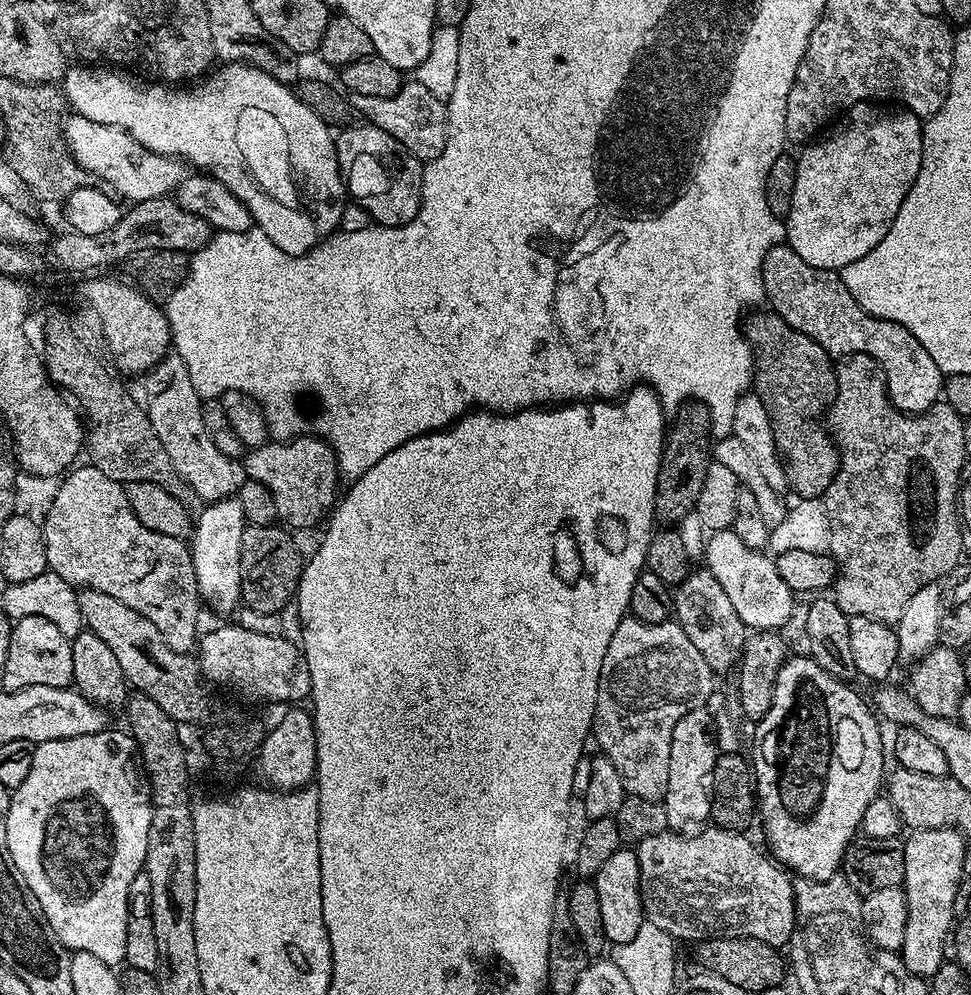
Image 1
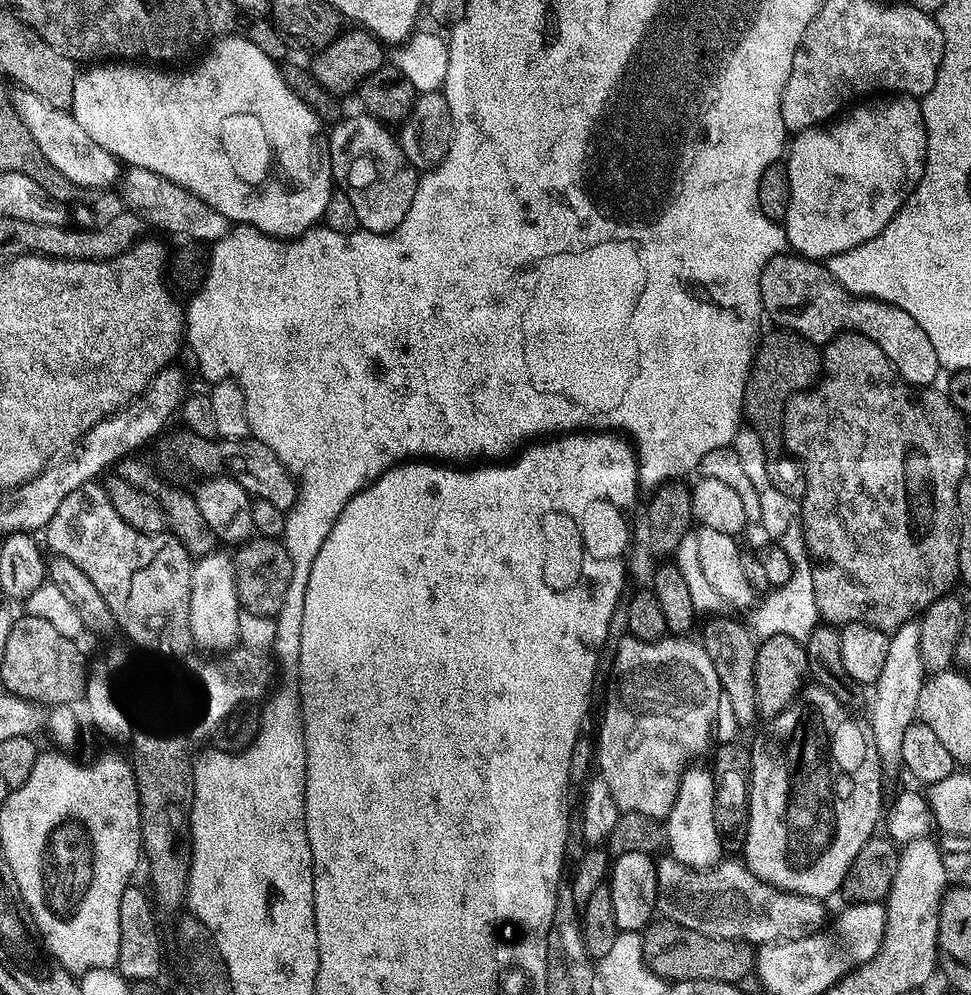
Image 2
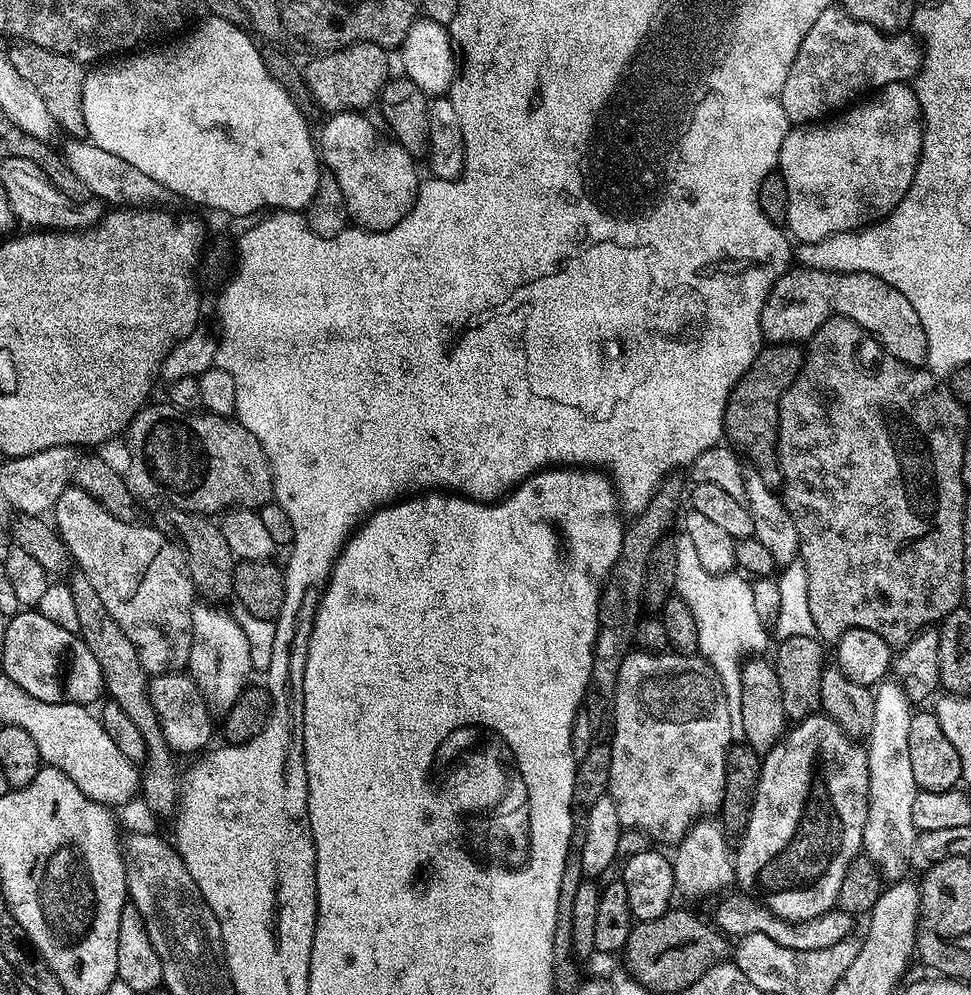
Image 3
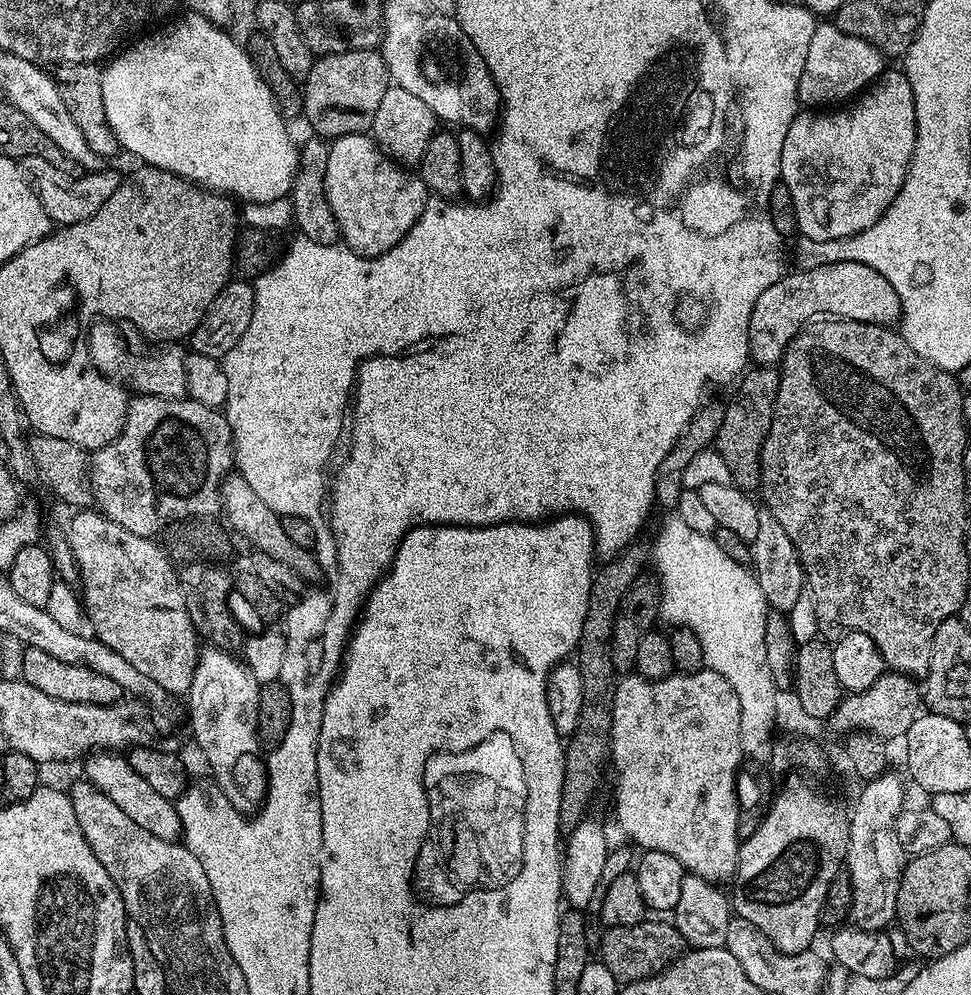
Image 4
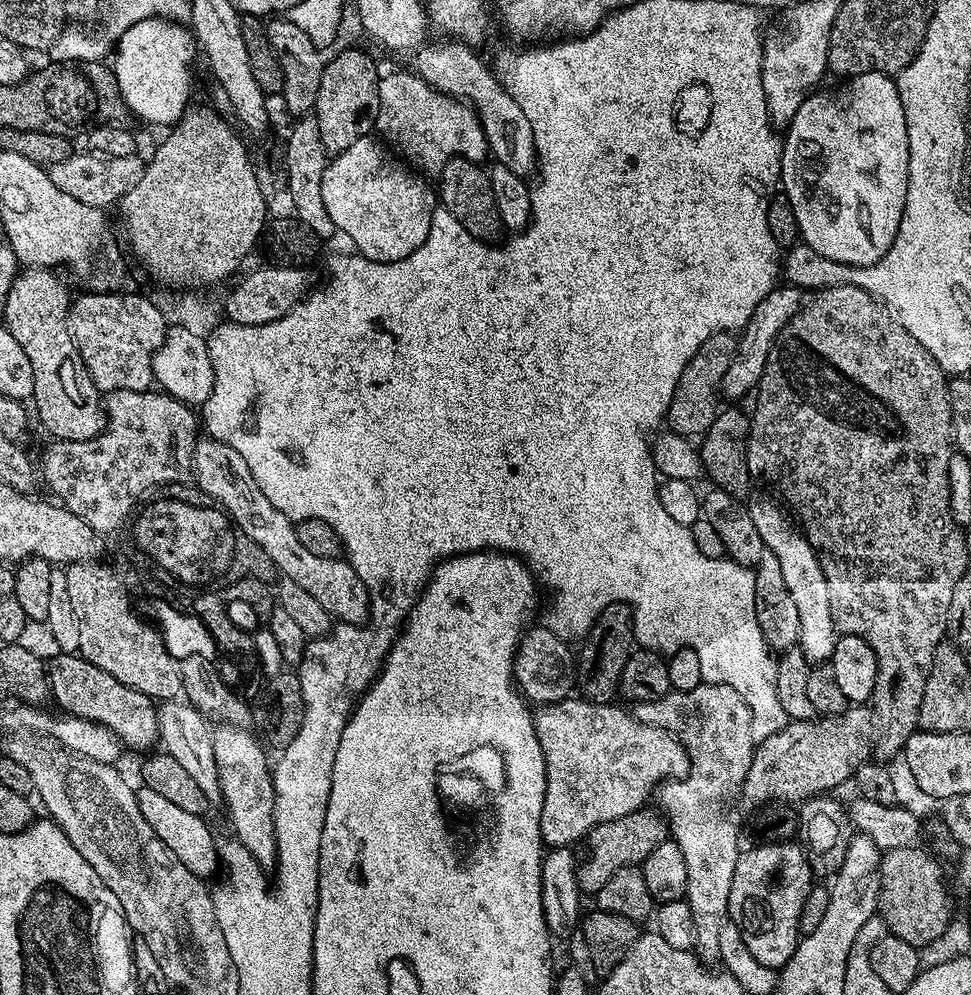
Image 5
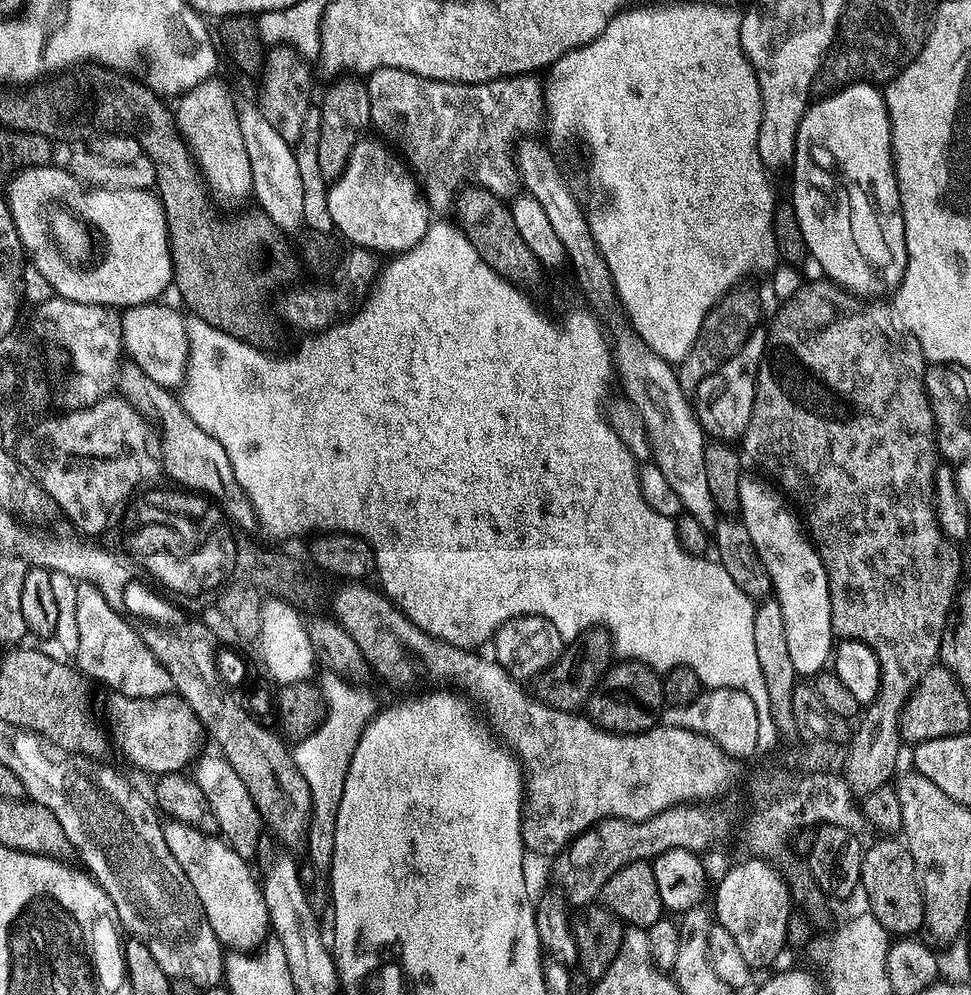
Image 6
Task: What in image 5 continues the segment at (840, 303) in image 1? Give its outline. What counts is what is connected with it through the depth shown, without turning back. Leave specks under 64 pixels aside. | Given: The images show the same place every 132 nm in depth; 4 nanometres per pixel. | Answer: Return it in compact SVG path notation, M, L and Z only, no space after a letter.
M777 286L772 289L762 302L754 310L754 314L748 320L743 330L739 333L738 343L736 345L736 357L734 362L730 362L730 370L726 370L722 392L725 397L729 396L729 401L740 402L744 395L751 393L757 387L764 373L766 358L772 349L772 343L776 341L776 336L786 327L788 320L794 318L802 307L801 289L791 286Z

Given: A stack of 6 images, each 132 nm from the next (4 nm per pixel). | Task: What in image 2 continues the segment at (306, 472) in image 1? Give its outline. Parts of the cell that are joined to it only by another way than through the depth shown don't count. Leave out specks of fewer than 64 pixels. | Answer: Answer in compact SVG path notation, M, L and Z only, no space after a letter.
M189 430L172 431L165 431L154 444L154 449L156 448L154 464L165 477L176 478L172 476L188 475L204 476L200 478L215 478L225 475L237 480L239 484L243 484L248 489L248 495L257 500L269 500L274 502L274 506L285 510L294 506L297 490L295 479L292 473L285 468L284 463L276 457L274 450L270 450L270 446L266 446L261 440L255 438L245 438L243 440L208 439Z

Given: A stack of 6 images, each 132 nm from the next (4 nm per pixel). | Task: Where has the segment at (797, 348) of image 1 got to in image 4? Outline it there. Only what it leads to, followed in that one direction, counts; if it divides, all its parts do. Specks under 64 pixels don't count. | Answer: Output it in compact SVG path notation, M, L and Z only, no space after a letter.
M749 367L735 385L737 396L724 404L722 426L718 426L714 441L716 452L726 458L732 483L749 494L755 493L760 486L760 455L764 439L770 430L772 407L776 405L779 381L780 374L775 367Z

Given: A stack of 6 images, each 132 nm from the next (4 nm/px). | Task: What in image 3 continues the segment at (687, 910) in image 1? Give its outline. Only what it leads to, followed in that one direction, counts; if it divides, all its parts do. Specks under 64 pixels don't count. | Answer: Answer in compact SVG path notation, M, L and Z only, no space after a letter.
M735 895L728 897L721 904L716 914L717 918L714 919L715 927L729 937L739 938L746 934L760 933L766 934L766 938L774 938L778 946L786 946L790 950L826 950L826 946L834 946L834 942L847 940L853 935L854 916L850 913L833 910L818 918L793 922L773 915L768 908L751 896Z

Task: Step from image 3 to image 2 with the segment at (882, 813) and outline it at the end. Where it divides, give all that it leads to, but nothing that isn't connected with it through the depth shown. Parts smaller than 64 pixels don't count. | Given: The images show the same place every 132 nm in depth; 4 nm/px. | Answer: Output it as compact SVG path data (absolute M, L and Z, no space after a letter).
M919 623L904 624L888 637L888 649L886 650L886 662L882 666L882 678L876 680L874 685L876 697L873 700L871 697L870 700L870 708L872 704L872 728L870 724L870 735L872 744L876 747L876 753L880 759L880 767L885 773L894 771L896 767L899 769L903 765L902 734L906 734L908 727L917 719L918 694L924 685L925 676L924 663L920 654Z

